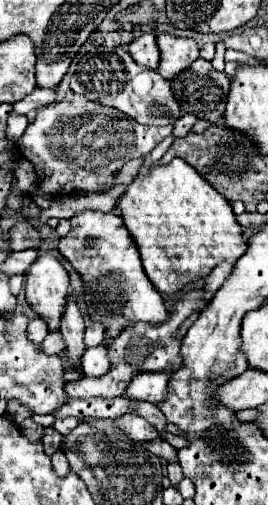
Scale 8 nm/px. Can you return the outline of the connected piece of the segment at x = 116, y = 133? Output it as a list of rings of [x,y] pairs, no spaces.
[[[69,91],[61,103],[57,101],[37,111],[35,121],[27,125],[17,147],[21,157],[33,163],[45,193],[69,195],[107,189],[113,183],[113,175],[129,159],[149,155],[171,133],[171,123],[165,127],[143,127],[117,109],[93,103]]]

